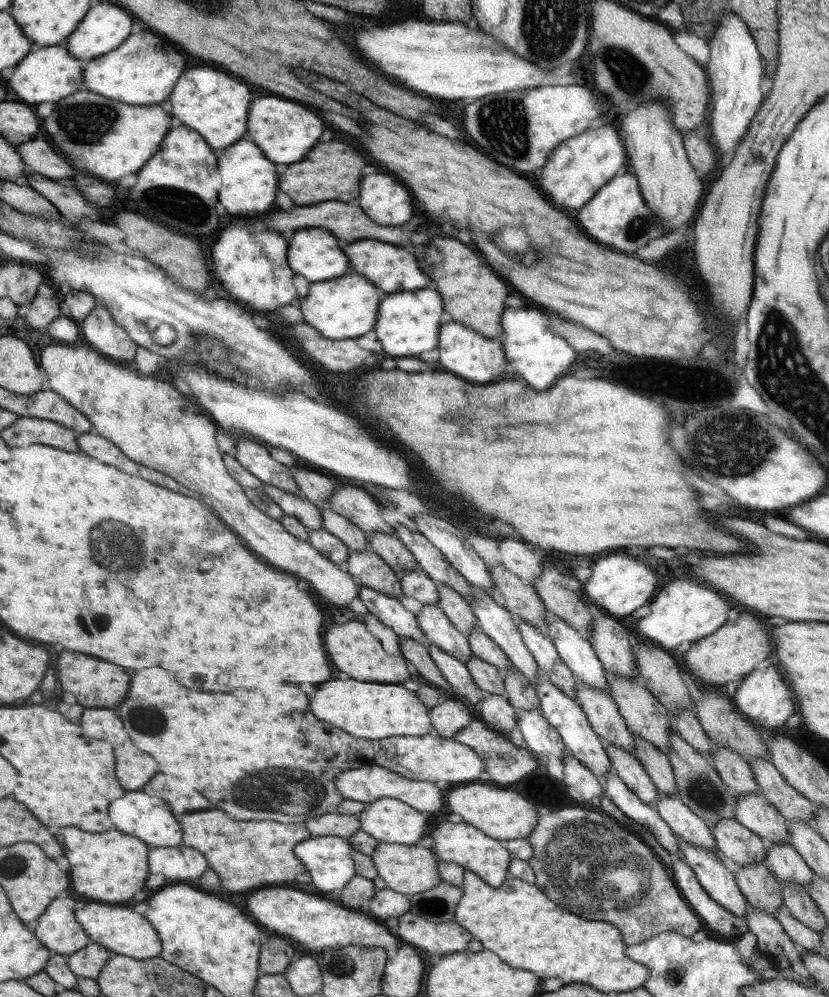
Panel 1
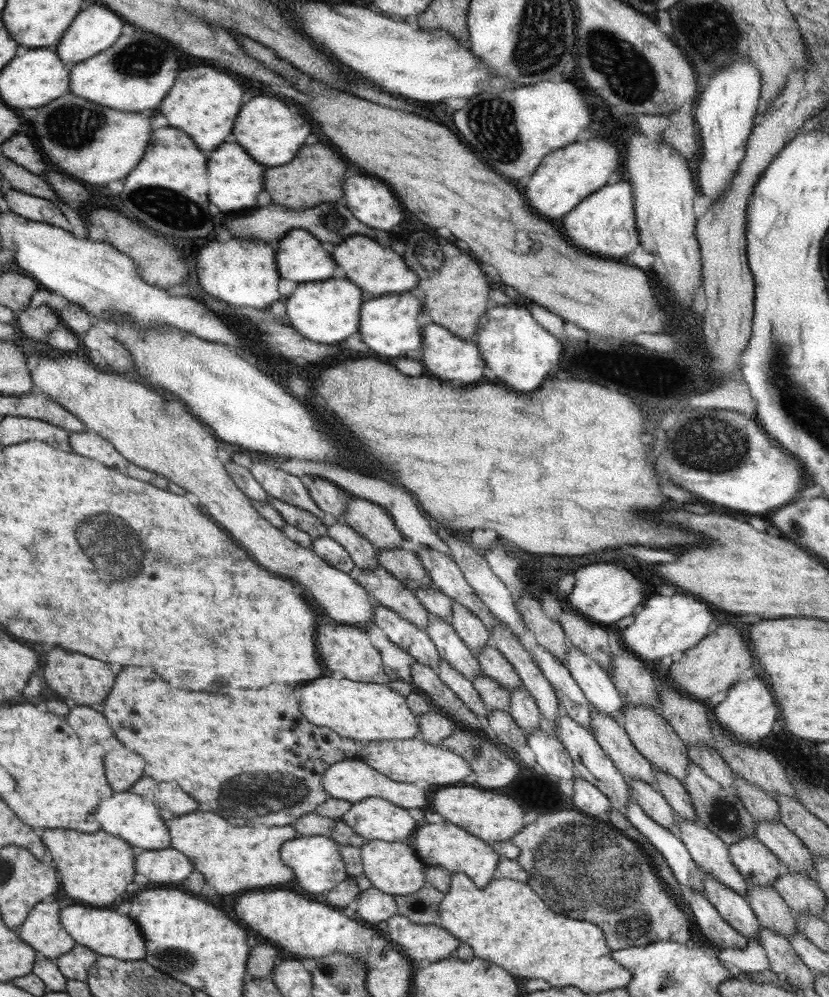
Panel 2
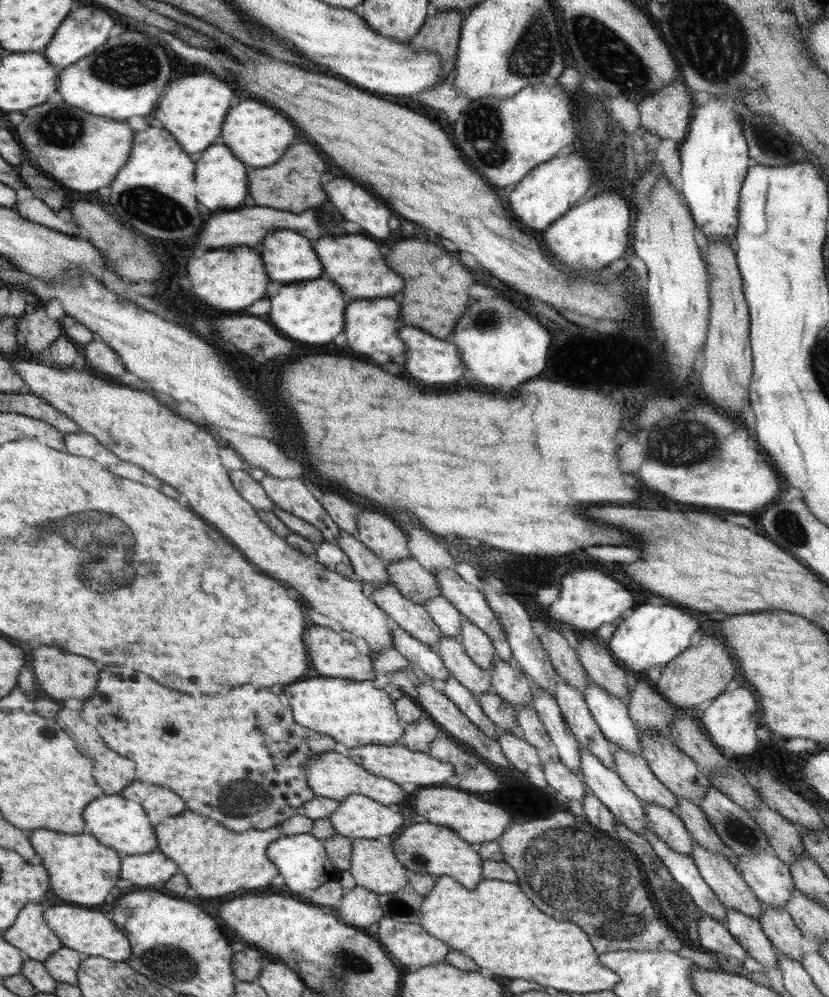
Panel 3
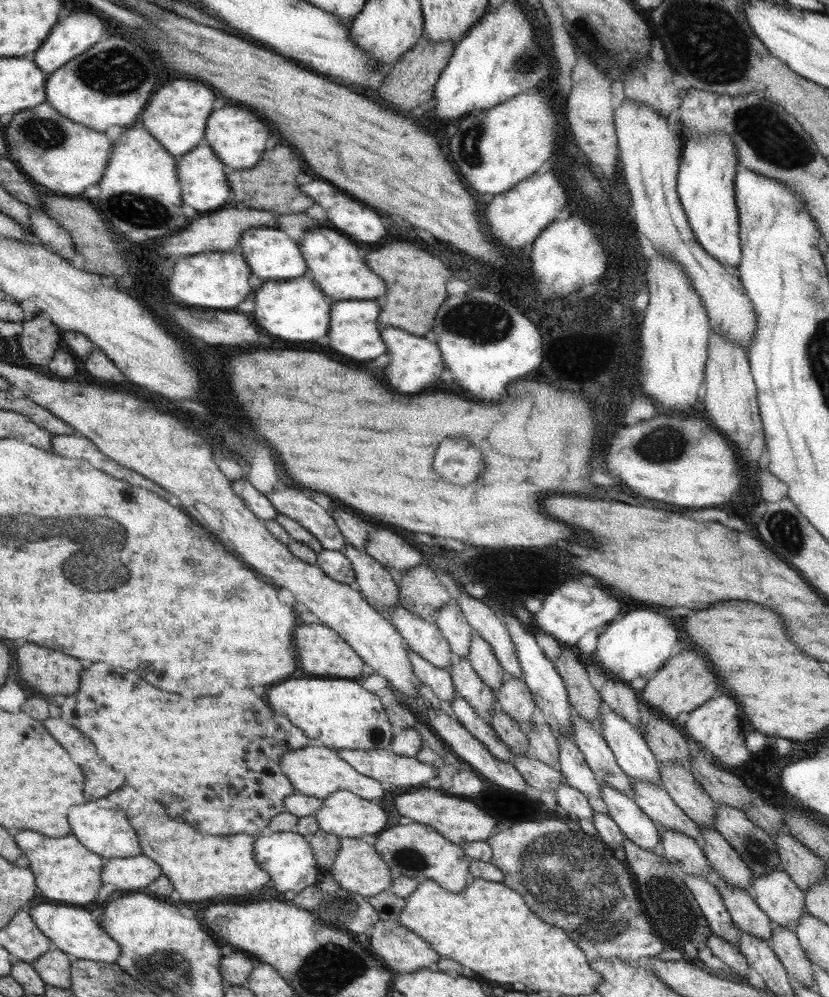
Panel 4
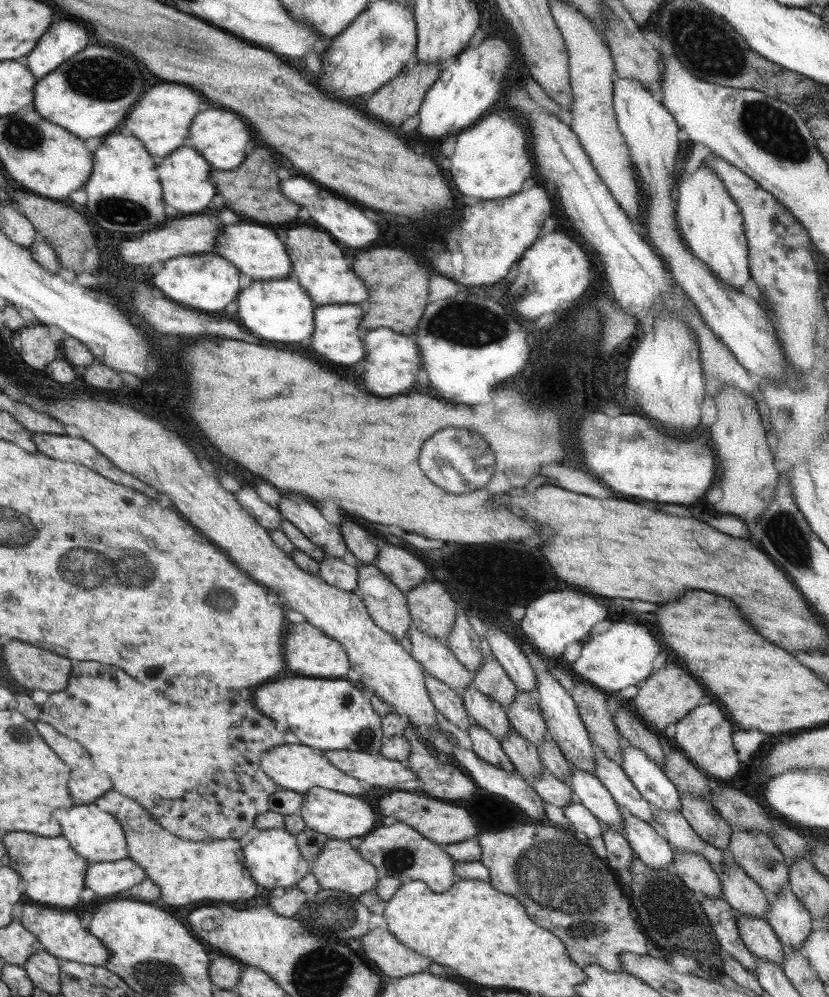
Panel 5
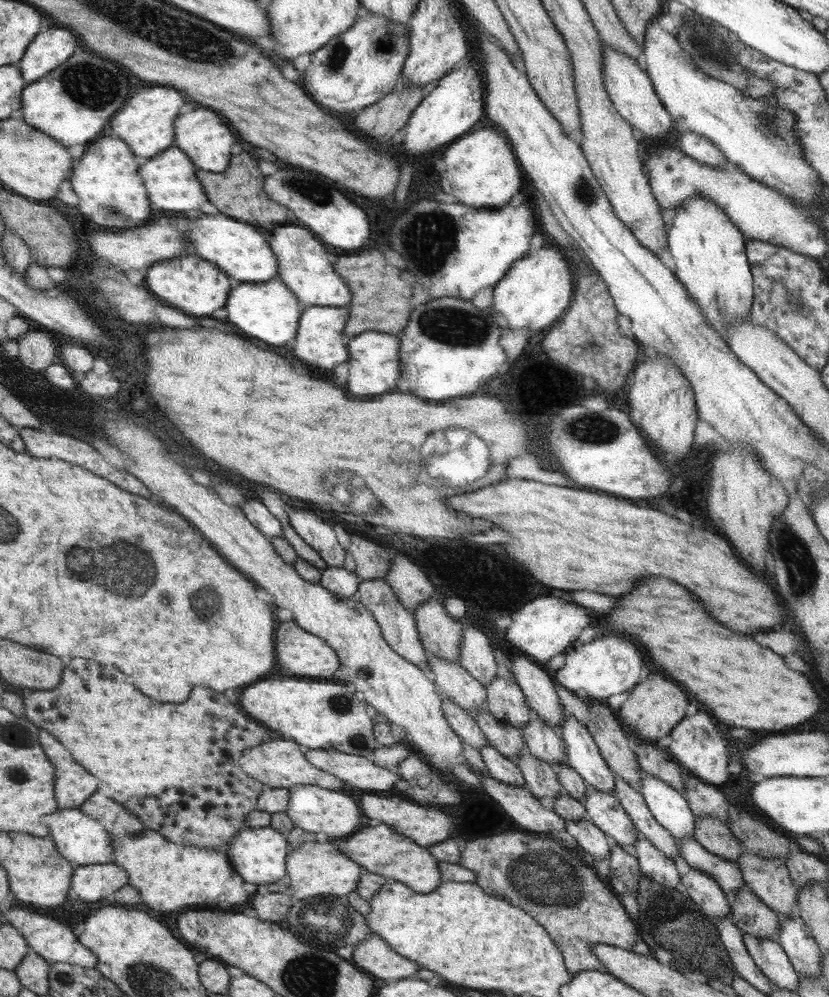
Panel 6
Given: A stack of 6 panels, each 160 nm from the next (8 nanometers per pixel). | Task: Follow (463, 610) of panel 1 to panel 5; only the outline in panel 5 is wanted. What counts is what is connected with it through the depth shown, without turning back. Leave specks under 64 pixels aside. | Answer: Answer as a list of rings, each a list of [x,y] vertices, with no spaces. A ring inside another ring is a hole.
[[[486,657],[484,660],[481,668],[474,672],[475,679],[472,686],[480,689],[480,692],[486,693],[504,709],[508,709],[519,690],[496,658]]]

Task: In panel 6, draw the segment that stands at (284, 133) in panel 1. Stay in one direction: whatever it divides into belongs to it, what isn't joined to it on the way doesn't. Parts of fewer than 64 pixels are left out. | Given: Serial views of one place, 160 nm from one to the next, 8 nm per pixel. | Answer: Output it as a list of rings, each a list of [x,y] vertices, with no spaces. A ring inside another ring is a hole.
[[[202,107],[187,109],[176,118],[174,144],[191,157],[197,170],[214,173],[222,173],[227,170],[228,162],[231,162],[230,146],[236,142],[236,138],[224,120],[219,113]]]

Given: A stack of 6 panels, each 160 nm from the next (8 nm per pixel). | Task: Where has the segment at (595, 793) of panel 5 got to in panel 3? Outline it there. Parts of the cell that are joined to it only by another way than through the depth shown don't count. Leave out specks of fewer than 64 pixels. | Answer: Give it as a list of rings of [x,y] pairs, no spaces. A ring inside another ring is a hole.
[[[537,686],[531,706],[536,709],[550,740],[556,745],[559,761],[572,773],[578,775],[580,773],[581,744],[576,741],[569,725],[562,717],[555,697]]]

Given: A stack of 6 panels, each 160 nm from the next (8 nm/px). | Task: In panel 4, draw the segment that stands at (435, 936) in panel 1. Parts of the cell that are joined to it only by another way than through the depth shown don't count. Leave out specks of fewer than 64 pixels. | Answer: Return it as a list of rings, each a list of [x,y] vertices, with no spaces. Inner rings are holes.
[[[396,920],[376,921],[370,931],[369,947],[388,968],[398,973],[431,968],[441,957],[422,936]]]

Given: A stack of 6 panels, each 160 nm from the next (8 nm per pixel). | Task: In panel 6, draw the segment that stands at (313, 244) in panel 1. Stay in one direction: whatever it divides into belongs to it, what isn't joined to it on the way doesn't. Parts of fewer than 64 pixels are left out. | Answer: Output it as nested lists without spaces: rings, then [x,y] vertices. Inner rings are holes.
[[[222,213],[194,214],[185,225],[188,236],[187,255],[195,255],[212,262],[218,269],[227,273],[237,283],[261,283],[277,278],[279,258],[272,249],[271,242],[266,242],[256,227],[237,221]]]

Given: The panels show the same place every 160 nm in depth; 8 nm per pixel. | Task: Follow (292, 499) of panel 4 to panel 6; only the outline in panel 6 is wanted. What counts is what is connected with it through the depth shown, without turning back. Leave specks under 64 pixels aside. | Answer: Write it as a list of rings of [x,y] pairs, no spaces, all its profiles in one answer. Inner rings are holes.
[[[288,508],[289,525],[320,556],[327,561],[327,566],[342,566],[347,551],[338,543],[334,527],[332,528],[323,516],[312,509]]]

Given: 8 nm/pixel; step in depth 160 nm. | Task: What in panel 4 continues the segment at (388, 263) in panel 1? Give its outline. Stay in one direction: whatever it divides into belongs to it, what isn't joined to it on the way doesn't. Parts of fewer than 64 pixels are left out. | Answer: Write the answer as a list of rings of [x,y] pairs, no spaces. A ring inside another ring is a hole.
[[[312,228],[302,236],[300,246],[309,266],[306,275],[319,285],[328,299],[336,302],[338,300],[379,300],[386,294],[384,280],[380,280],[374,272],[370,272],[370,268],[364,262],[366,250],[360,250],[360,246],[356,246],[346,236],[328,228]]]

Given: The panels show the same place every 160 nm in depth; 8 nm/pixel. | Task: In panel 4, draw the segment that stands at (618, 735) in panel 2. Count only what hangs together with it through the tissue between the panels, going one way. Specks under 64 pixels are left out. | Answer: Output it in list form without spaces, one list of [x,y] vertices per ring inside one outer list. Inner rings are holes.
[[[635,779],[630,780],[633,788],[630,798],[646,816],[666,830],[675,830],[693,837],[700,847],[704,847],[700,827],[691,818],[688,818],[688,815],[672,800],[662,786]]]

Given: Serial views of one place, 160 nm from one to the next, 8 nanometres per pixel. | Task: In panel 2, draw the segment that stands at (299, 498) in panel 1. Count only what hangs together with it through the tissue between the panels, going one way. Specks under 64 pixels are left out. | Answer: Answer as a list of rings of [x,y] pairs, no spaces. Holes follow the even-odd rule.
[[[269,496],[266,501],[276,508],[288,524],[307,532],[313,539],[327,536],[327,526],[312,513],[304,511],[304,508],[298,508],[294,504],[288,504],[287,501],[278,500],[273,496]]]

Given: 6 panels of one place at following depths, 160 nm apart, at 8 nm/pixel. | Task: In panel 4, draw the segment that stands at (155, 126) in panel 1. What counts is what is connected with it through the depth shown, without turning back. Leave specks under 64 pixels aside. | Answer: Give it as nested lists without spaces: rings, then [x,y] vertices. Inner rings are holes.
[[[44,102],[34,107],[32,110],[22,110],[13,115],[8,122],[8,127],[4,129],[6,144],[8,145],[7,154],[10,160],[16,161],[19,168],[28,177],[40,186],[46,186],[48,190],[57,192],[64,196],[74,196],[84,194],[87,186],[101,182],[110,163],[110,140],[106,138],[105,132],[96,132],[95,129],[86,128],[83,124],[76,124],[76,121],[64,118],[50,104]]]

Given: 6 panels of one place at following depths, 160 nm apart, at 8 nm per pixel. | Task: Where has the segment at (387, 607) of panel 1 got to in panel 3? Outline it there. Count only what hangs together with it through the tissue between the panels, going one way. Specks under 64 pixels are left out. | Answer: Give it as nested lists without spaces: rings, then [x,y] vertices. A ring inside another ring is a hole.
[[[396,626],[391,632],[394,635],[394,648],[430,678],[446,680],[451,676],[434,647],[412,638],[402,627]]]

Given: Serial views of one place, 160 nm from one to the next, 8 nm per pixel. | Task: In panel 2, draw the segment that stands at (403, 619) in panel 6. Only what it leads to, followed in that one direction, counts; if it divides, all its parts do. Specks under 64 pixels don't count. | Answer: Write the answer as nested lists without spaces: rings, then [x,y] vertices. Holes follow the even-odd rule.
[[[339,520],[338,523],[327,526],[327,536],[346,549],[358,568],[370,570],[379,566],[378,549],[351,525]]]

